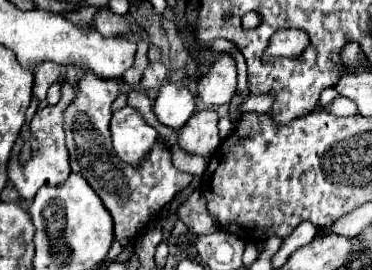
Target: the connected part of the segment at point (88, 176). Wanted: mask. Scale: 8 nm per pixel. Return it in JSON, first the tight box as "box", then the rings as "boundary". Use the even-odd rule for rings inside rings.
{"box":[64,69,192,245],"boundary":[[[88,69],[78,73],[76,81],[76,97],[64,111],[64,131],[66,131],[66,147],[70,153],[70,167],[74,173],[82,175],[90,187],[100,195],[106,209],[114,219],[114,235],[122,245],[130,245],[130,241],[140,233],[140,229],[150,223],[158,209],[164,207],[176,191],[190,185],[192,175],[178,171],[170,161],[170,151],[164,141],[158,139],[156,151],[148,155],[148,163],[140,167],[140,171],[132,171],[126,163],[116,159],[110,137],[110,119],[112,119],[112,103],[120,95],[120,87],[124,83],[120,79],[100,79]]]}

